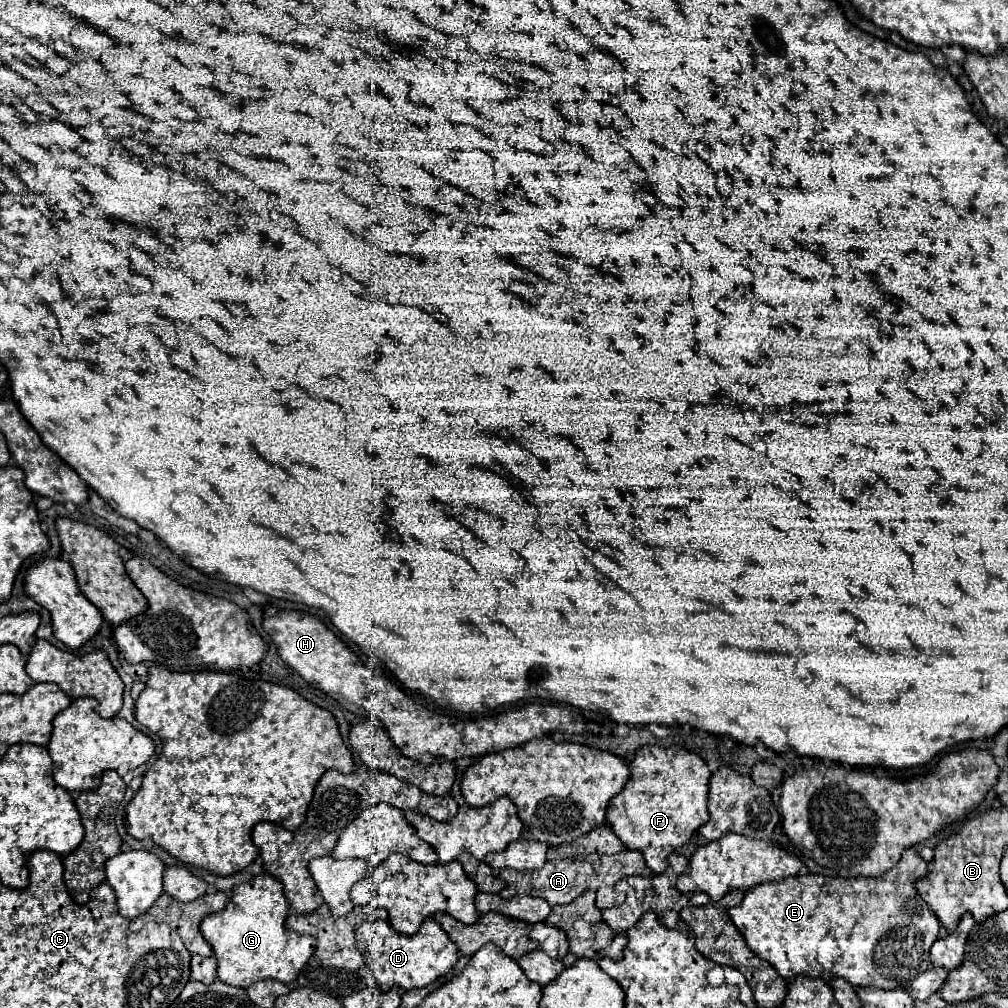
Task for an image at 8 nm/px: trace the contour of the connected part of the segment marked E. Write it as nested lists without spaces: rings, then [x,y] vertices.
[[[911,847],[903,853],[895,869],[887,871],[879,879],[865,877],[823,877],[823,875],[797,875],[765,885],[753,887],[745,899],[731,909],[731,919],[747,945],[761,959],[769,961],[771,967],[783,977],[793,975],[821,977],[821,973],[831,973],[843,977],[853,987],[879,987],[895,989],[907,987],[919,973],[929,967],[929,949],[939,937],[941,923],[927,907],[927,903],[917,895],[915,881],[927,875],[927,863]]]

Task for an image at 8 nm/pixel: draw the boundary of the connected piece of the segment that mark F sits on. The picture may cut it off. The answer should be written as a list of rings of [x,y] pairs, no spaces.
[[[647,745],[647,747],[637,749],[635,759],[631,761],[629,769],[631,769],[631,777],[629,777],[625,789],[617,797],[613,797],[607,807],[607,823],[613,829],[613,833],[623,841],[625,849],[641,851],[647,867],[659,875],[667,869],[669,853],[673,853],[677,847],[685,845],[693,837],[693,833],[705,821],[709,821],[709,813],[707,813],[709,785],[707,783],[709,783],[711,771],[709,771],[707,763],[695,753],[689,753],[681,747],[663,749],[657,745]]]

